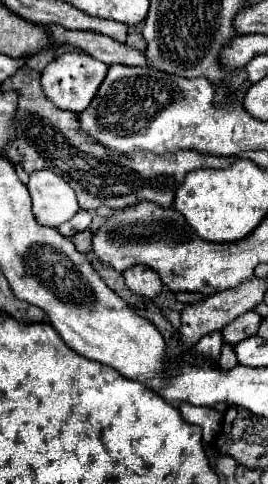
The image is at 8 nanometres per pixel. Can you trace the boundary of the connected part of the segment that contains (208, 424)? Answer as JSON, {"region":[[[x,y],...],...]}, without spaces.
{"region":[[[180,403],[180,413],[184,421],[202,427],[204,443],[212,443],[222,430],[223,414],[213,408],[194,406],[192,403]]]}

